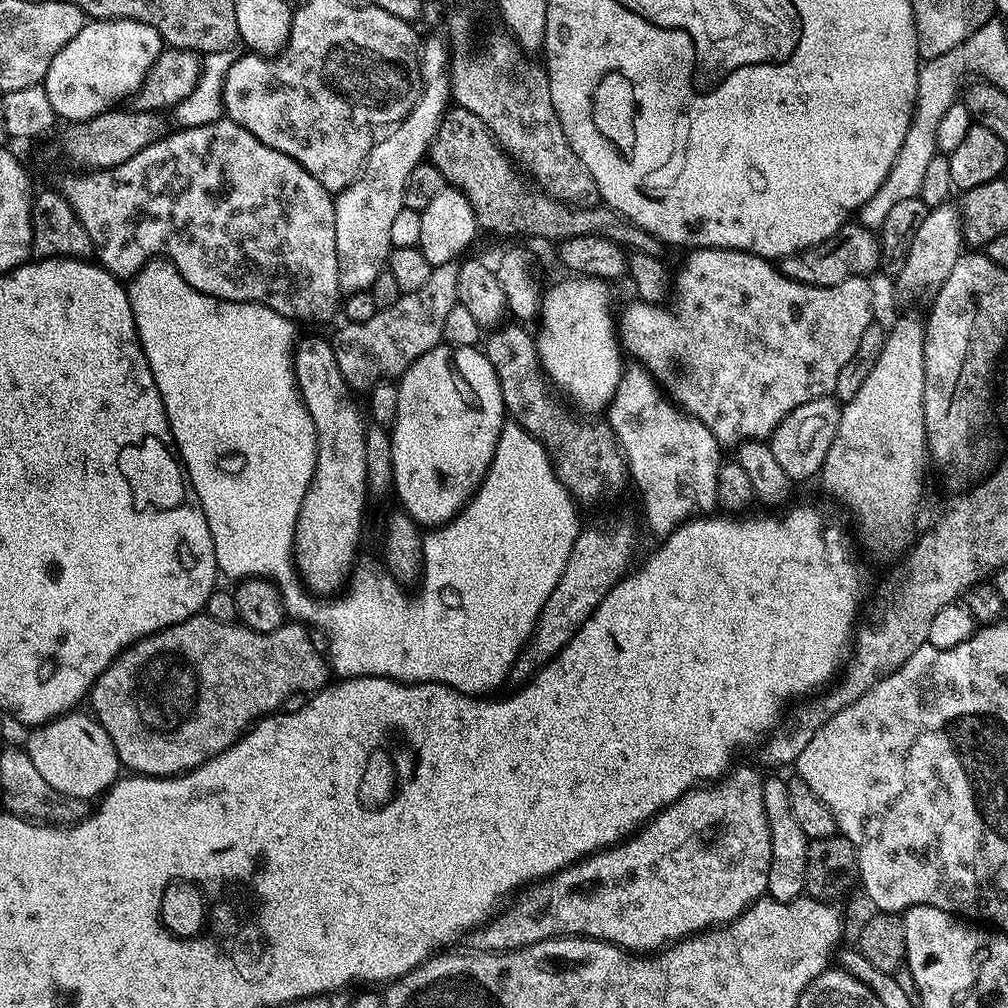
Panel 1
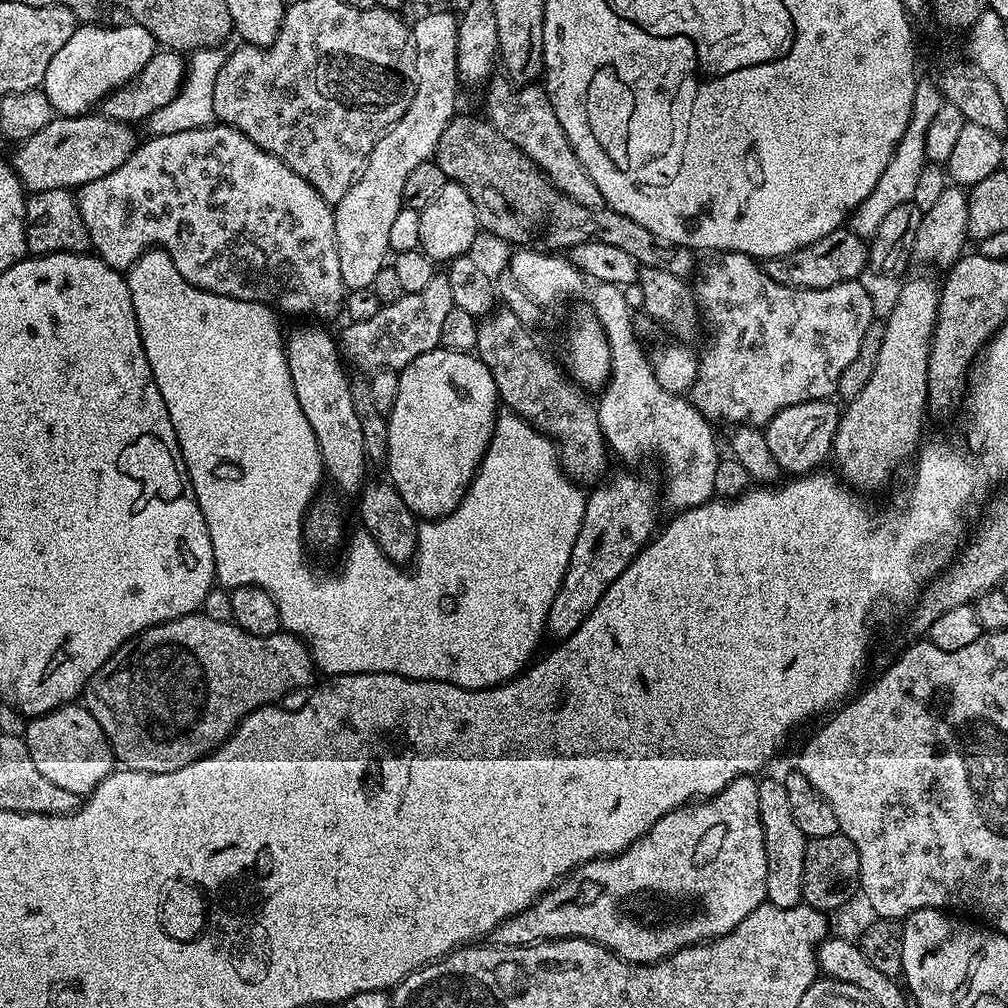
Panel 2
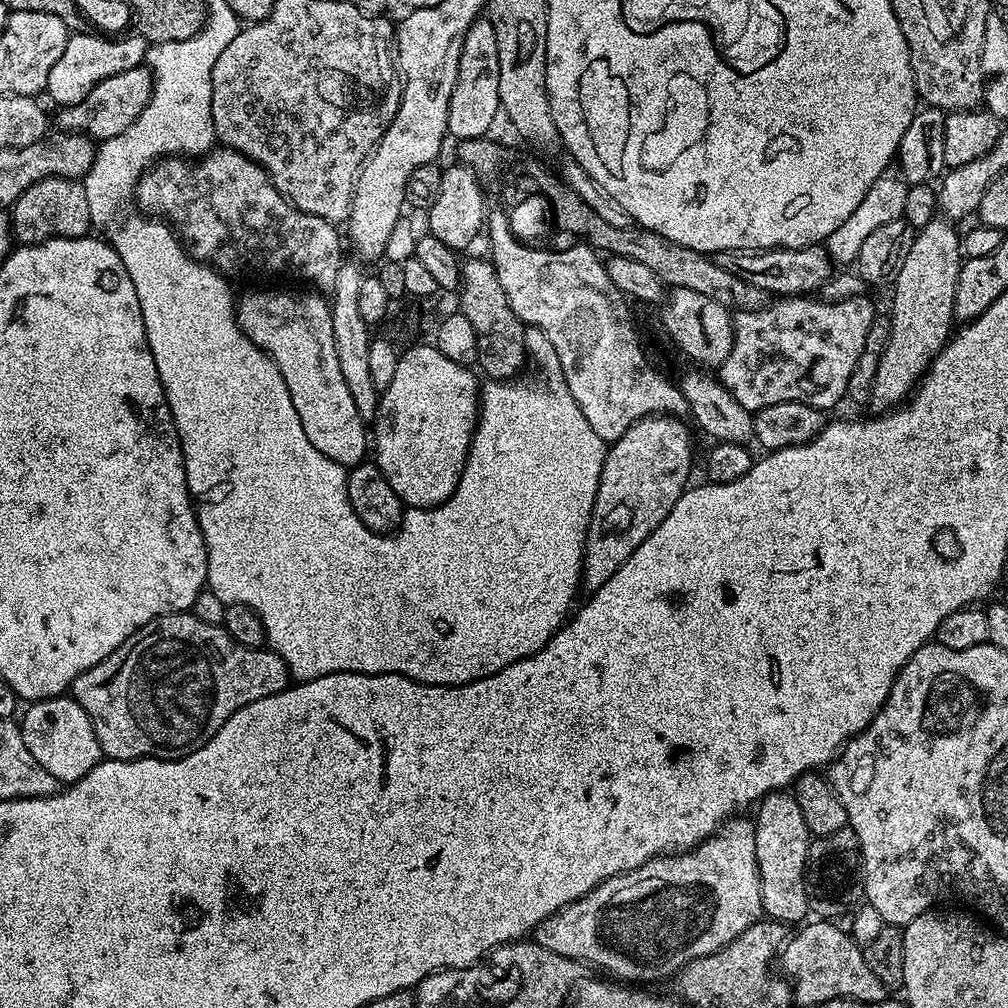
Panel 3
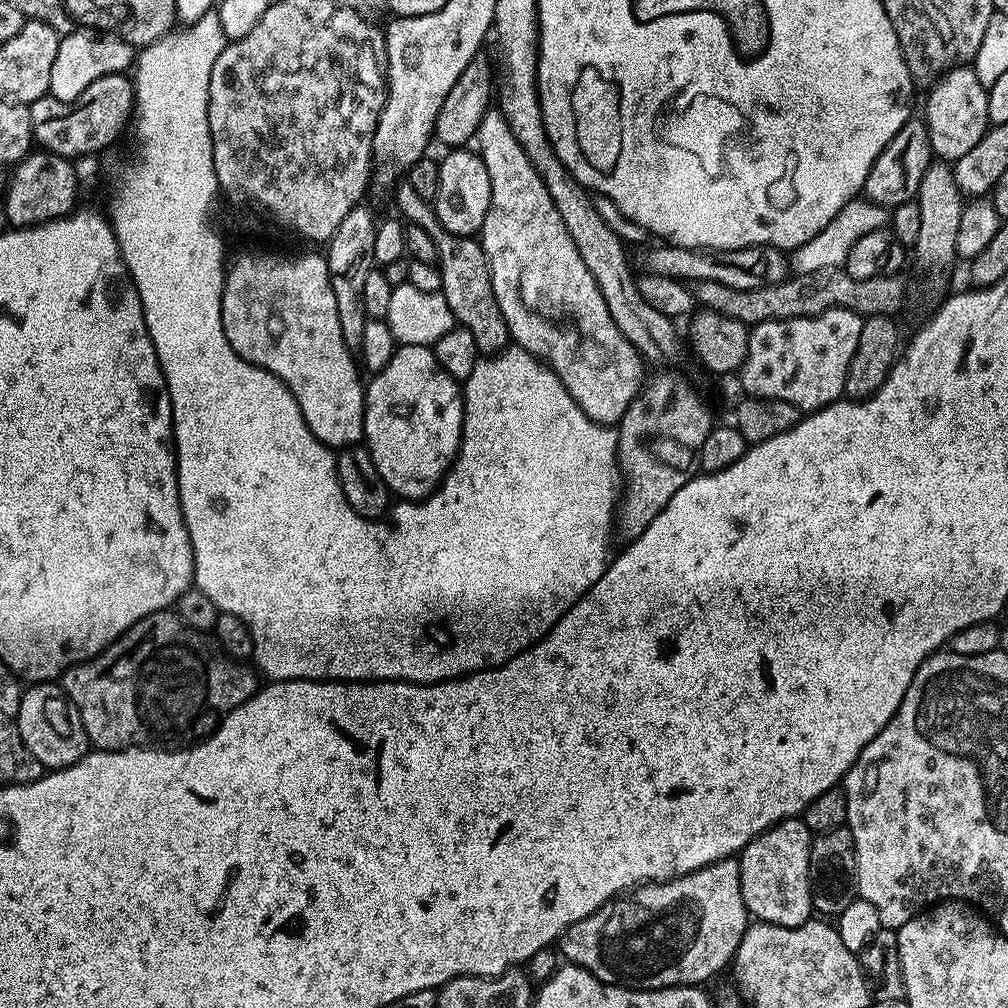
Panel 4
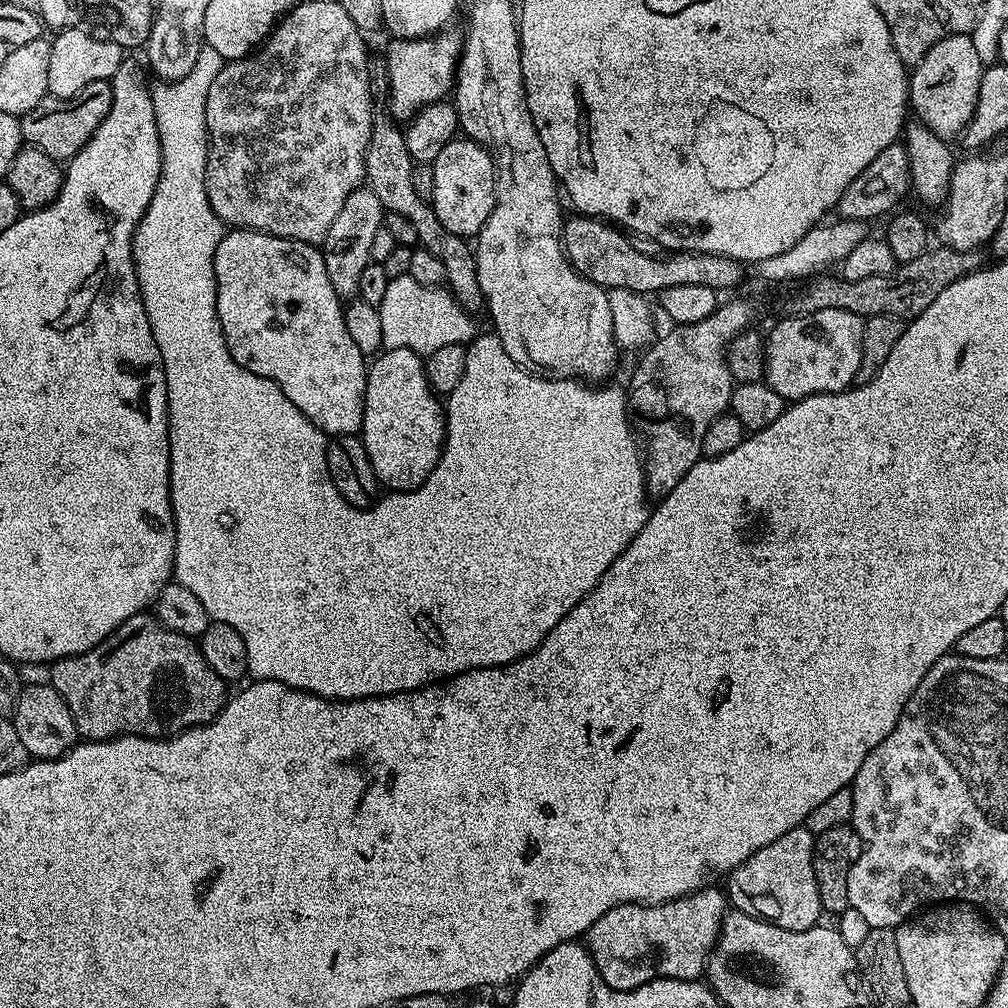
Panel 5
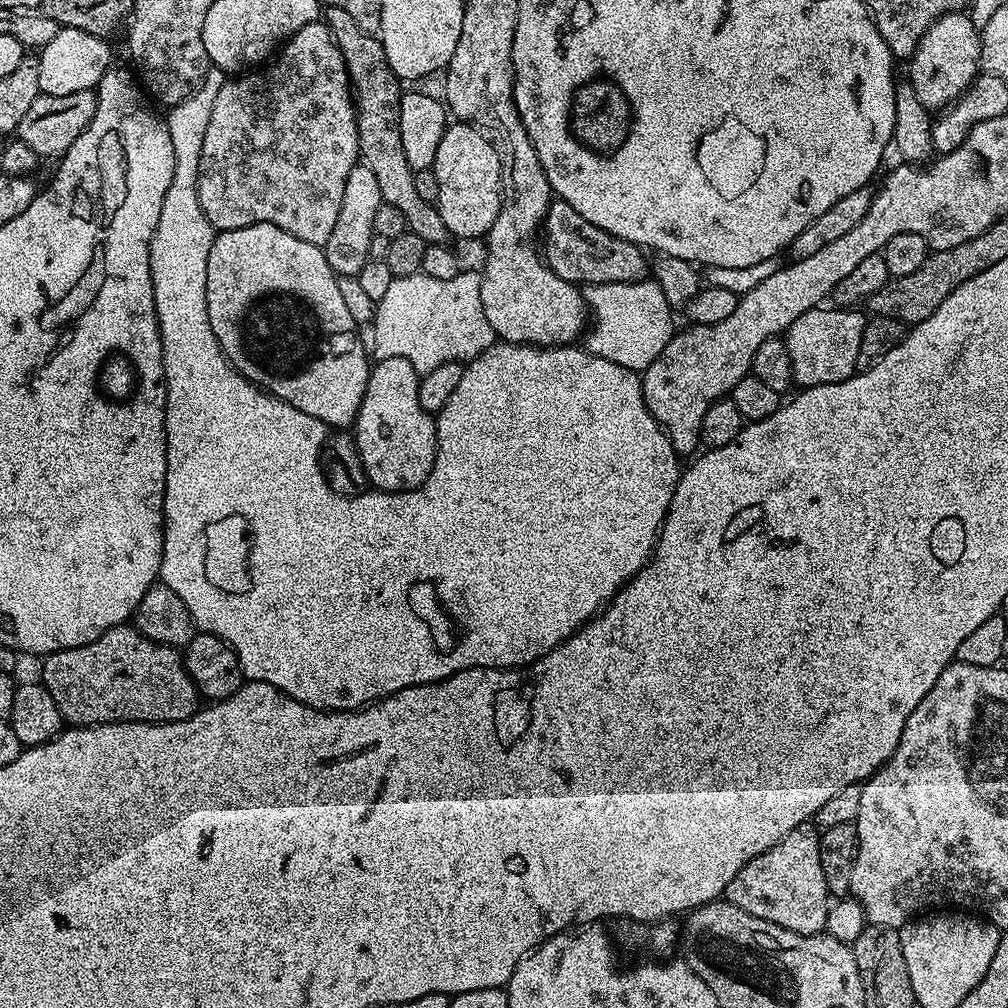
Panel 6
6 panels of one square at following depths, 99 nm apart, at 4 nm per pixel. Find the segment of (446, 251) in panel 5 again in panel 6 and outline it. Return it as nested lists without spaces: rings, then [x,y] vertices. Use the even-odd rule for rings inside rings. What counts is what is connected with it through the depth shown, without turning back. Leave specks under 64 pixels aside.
[[[327,9],[326,23],[336,38],[336,45],[348,68],[348,78],[356,105],[362,163],[370,166],[378,182],[378,190],[382,190],[384,203],[401,212],[402,218],[406,218],[408,223],[408,231],[418,234],[418,238],[422,238],[425,244],[448,244],[450,233],[446,222],[442,222],[436,205],[426,202],[426,198],[422,198],[418,190],[414,190],[416,173],[406,162],[399,130],[402,84],[394,70],[390,70],[383,46],[373,33],[364,32],[362,26],[356,25],[350,19],[350,14],[345,14],[343,10]]]

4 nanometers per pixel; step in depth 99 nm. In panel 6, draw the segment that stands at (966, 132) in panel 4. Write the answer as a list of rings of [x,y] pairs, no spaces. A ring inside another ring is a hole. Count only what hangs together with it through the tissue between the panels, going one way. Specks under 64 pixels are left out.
[[[964,10],[946,14],[932,23],[907,65],[907,83],[911,84],[914,94],[918,94],[918,102],[922,102],[922,106],[930,110],[943,110],[972,85],[981,71],[981,35],[981,29],[974,26],[971,15]]]

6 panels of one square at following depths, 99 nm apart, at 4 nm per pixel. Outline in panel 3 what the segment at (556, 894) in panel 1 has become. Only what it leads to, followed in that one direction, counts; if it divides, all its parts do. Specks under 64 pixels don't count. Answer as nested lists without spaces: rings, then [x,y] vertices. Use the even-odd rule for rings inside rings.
[[[740,819],[725,820],[711,836],[687,852],[654,856],[634,870],[602,881],[597,888],[542,921],[534,933],[535,943],[554,954],[562,954],[562,958],[593,964],[617,981],[641,980],[644,986],[663,976],[675,977],[694,958],[724,948],[762,916],[760,875],[754,854],[756,825],[751,819]]]

